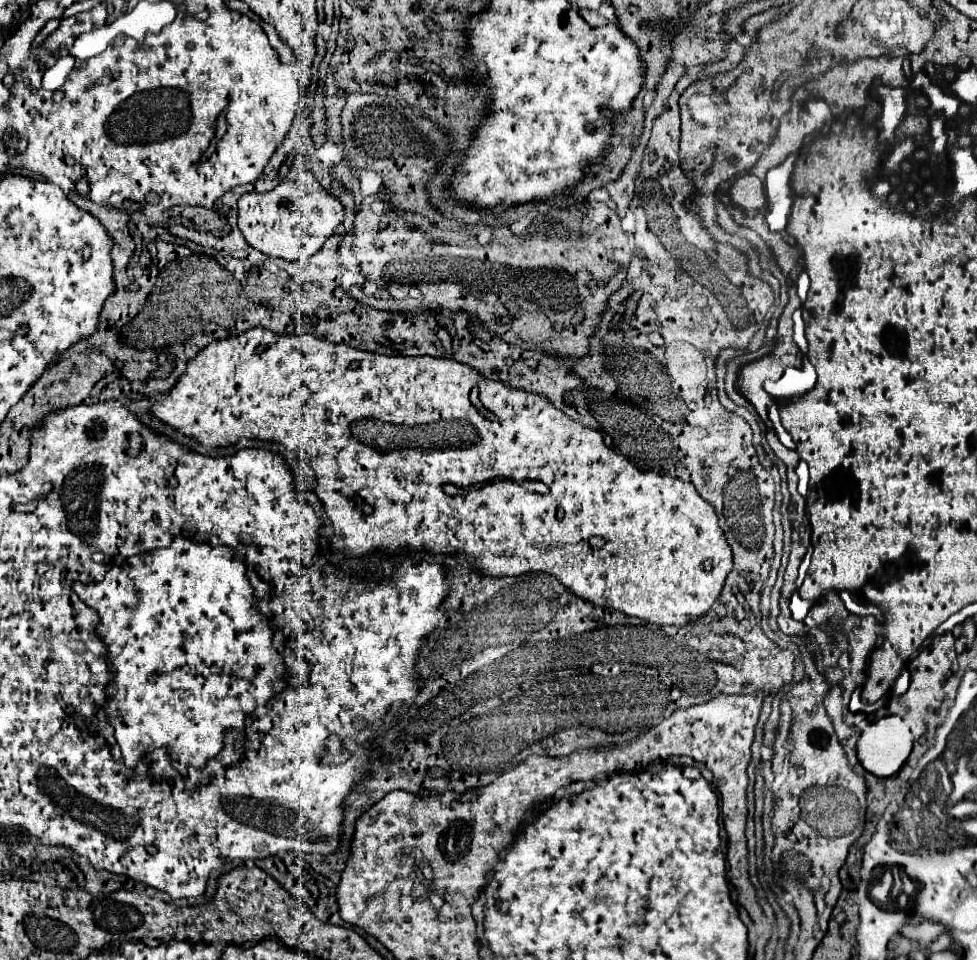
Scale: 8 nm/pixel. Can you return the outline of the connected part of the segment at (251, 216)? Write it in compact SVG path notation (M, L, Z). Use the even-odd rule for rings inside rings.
M305 172L301 180L285 180L277 188L265 194L243 194L239 198L239 230L247 243L255 250L275 258L288 261L309 260L315 256L323 244L335 234L337 226L343 224L345 208L343 204L329 194L329 190L321 184L321 180L313 172Z

